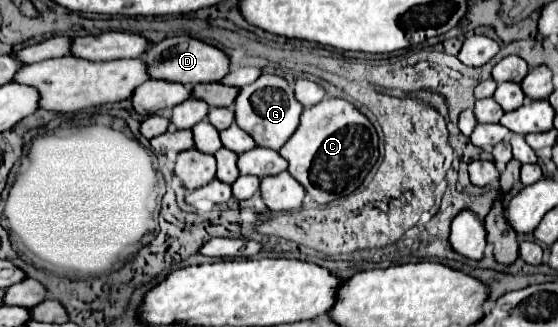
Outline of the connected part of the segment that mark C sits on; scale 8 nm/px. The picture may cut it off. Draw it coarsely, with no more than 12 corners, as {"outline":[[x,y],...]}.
{"outline":[[343,98],[305,108],[279,150],[315,202],[351,194],[379,158]]}

